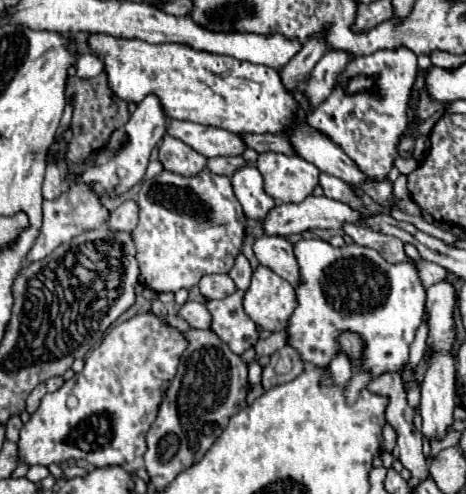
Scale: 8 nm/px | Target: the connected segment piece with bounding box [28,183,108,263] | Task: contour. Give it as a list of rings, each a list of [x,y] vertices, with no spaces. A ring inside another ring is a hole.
[[[78,183],[74,187],[64,189],[64,193],[56,199],[56,201],[44,201],[44,223],[40,229],[40,235],[28,255],[28,263],[32,261],[40,261],[46,255],[50,255],[58,245],[70,241],[72,237],[90,231],[90,229],[98,229],[106,223],[108,219],[108,211],[100,205],[100,197],[94,195],[84,183]]]

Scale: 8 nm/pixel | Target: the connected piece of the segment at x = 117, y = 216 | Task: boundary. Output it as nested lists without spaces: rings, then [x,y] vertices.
[[[124,201],[108,219],[108,229],[114,233],[130,233],[138,225],[138,207],[136,201]]]

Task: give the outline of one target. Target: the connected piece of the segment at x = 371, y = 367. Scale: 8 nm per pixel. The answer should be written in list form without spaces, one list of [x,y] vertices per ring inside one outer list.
[[[300,239],[294,243],[294,257],[300,267],[300,285],[294,289],[296,291],[296,301],[298,307],[288,319],[288,345],[294,347],[304,361],[304,365],[312,365],[322,369],[322,385],[334,385],[330,377],[330,361],[338,355],[340,343],[338,337],[346,331],[358,333],[364,349],[360,357],[360,365],[354,365],[352,379],[344,385],[344,397],[346,403],[352,405],[360,391],[368,387],[368,383],[382,373],[400,373],[402,367],[408,363],[410,357],[410,345],[414,343],[416,331],[422,325],[422,315],[424,315],[424,301],[426,301],[426,289],[424,283],[418,275],[418,267],[414,259],[402,261],[402,263],[388,263],[378,251],[362,245],[344,245],[344,247],[332,247],[328,241],[322,239]]]

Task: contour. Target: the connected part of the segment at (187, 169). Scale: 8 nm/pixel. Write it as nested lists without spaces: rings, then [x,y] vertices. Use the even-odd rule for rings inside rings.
[[[164,135],[160,143],[158,161],[166,171],[172,171],[178,175],[196,175],[206,167],[204,155],[196,153],[192,147],[188,147],[186,143],[170,135]]]

